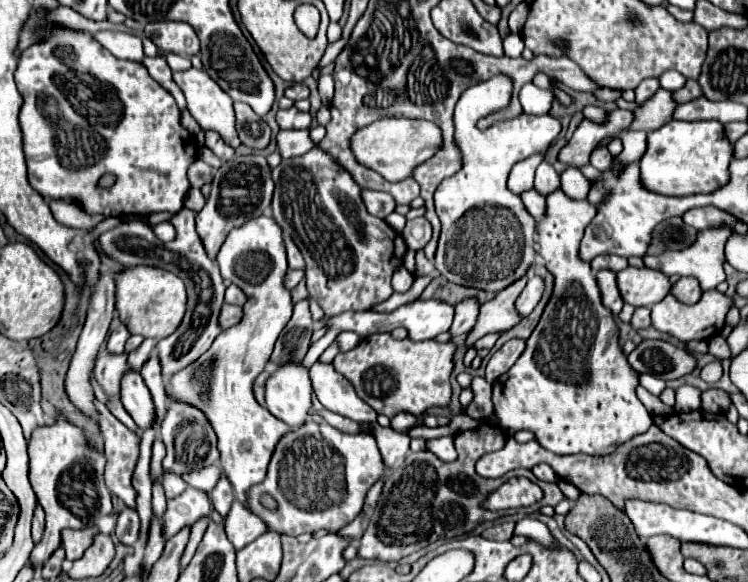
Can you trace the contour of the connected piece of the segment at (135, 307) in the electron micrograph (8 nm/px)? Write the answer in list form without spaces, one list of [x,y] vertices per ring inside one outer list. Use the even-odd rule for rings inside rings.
[[[128,267],[126,271],[114,275],[118,281],[118,317],[134,335],[164,339],[172,335],[186,313],[186,287],[180,277],[158,267]]]

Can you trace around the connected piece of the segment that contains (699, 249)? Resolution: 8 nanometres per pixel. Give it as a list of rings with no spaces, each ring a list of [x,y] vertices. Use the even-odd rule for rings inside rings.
[[[722,227],[722,229],[706,229],[706,231],[700,231],[698,235],[698,241],[690,247],[690,249],[682,249],[682,251],[670,251],[670,253],[662,253],[662,255],[644,255],[642,261],[644,261],[644,267],[650,267],[650,269],[656,269],[656,271],[662,271],[666,275],[680,275],[680,277],[696,277],[700,283],[702,283],[702,289],[708,291],[708,289],[714,289],[718,283],[722,283],[726,279],[724,275],[724,245],[730,237],[730,229]]]

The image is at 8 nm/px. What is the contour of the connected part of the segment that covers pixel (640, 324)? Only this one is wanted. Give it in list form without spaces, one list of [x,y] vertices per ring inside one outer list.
[[[638,307],[634,311],[630,323],[632,323],[634,329],[648,329],[652,325],[652,321],[650,321],[650,309],[648,307]]]

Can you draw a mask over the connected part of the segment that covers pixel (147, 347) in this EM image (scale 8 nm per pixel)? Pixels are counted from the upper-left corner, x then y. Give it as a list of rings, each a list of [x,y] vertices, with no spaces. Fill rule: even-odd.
[[[146,339],[138,349],[134,349],[134,351],[128,355],[128,367],[130,367],[132,371],[140,371],[142,365],[150,359],[150,353],[152,353],[154,347],[156,347],[156,341]]]

